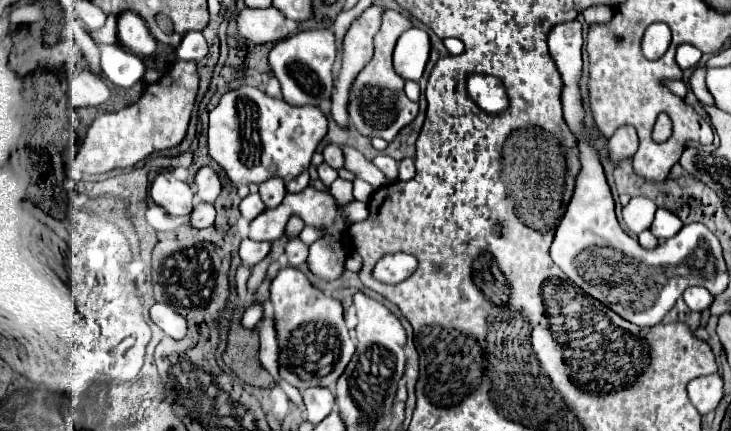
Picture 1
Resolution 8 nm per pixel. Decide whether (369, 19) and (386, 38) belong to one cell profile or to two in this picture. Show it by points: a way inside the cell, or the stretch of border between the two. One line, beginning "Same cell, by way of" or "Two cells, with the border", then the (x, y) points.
Two cells, with the border (353, 82), (357, 73), (360, 73), (360, 70), (372, 59), (373, 41), (378, 30), (380, 30), (382, 16), (386, 10)

